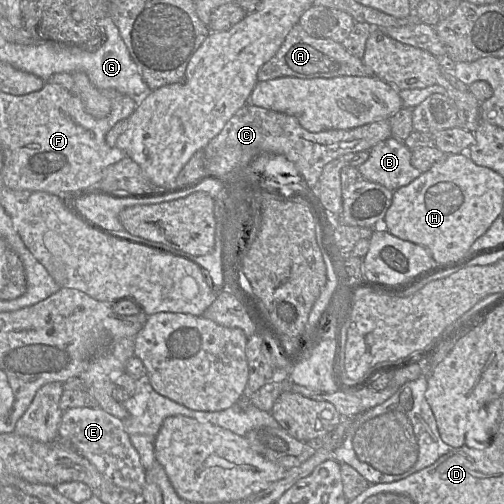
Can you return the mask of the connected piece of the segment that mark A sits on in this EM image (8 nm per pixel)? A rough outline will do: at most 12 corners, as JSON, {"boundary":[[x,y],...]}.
{"boundary":[[297,23],[257,73],[259,82],[371,77],[341,43]]}

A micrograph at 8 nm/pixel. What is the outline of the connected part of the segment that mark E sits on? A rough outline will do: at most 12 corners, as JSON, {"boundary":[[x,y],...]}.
{"boundary":[[62,413],[58,436],[141,496],[146,471],[119,418]]}

